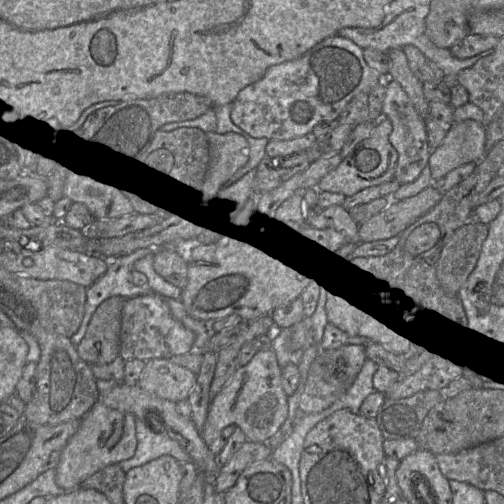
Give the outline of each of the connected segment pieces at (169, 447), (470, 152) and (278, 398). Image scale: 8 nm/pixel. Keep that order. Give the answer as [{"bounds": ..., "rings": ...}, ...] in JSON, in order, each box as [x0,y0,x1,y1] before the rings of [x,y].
[{"bounds":[118,414,191,472],"rings":[[[148,414],[145,415],[145,421],[136,418],[137,448],[135,454],[133,457],[121,461],[118,465],[128,472],[132,468],[144,465],[164,455],[172,456],[179,463],[190,461],[191,458],[177,441],[165,433],[154,431],[160,429],[158,429],[159,427],[151,427],[148,416]]]},{"bounds":[427,120,487,181],"rings":[[[474,120],[453,123],[442,143],[432,151],[427,166],[433,181],[486,155],[487,124]]]},{"bounds":[201,349,289,449],"rings":[[[272,349],[257,352],[244,366],[239,366],[229,381],[216,394],[210,404],[201,436],[213,449],[222,430],[234,425],[239,427],[248,441],[268,443],[277,437],[280,428],[289,417],[289,400],[281,381],[281,367]]]}]

